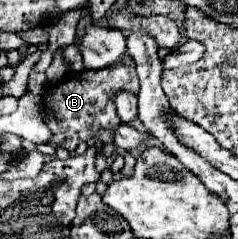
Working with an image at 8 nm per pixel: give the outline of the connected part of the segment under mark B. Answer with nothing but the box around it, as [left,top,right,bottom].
[44,54,140,158]

